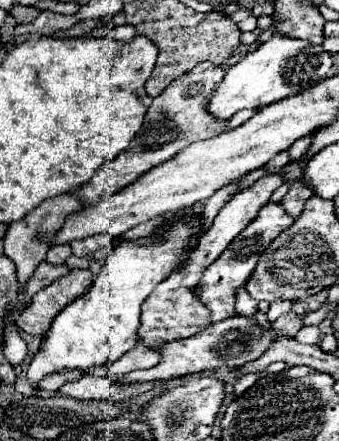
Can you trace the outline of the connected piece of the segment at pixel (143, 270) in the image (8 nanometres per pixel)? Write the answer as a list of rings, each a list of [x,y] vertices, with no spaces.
[[[196,215],[190,221],[174,223],[158,239],[144,239],[144,243],[142,239],[118,241],[110,261],[94,279],[94,285],[88,289],[84,299],[76,299],[64,307],[64,311],[60,311],[52,321],[50,331],[28,367],[30,385],[36,387],[38,381],[50,373],[76,369],[88,373],[88,369],[114,363],[128,353],[138,341],[140,307],[144,299],[148,299],[152,289],[188,259],[194,241],[200,239],[200,227],[202,219]]]

